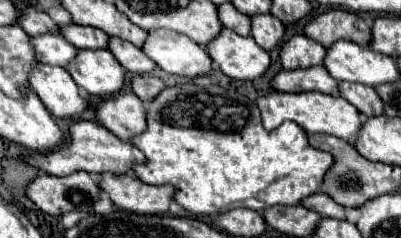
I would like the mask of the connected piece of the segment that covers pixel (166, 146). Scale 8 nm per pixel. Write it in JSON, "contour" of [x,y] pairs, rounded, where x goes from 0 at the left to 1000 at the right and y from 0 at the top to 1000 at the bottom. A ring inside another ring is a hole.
{"contour":[[[461,336],[451,353],[431,353],[431,361],[416,361],[401,378],[401,395],[392,395],[382,420],[372,420],[362,437],[362,479],[367,479],[367,546],[332,571],[327,605],[342,613],[367,681],[362,689],[332,689],[332,723],[347,756],[357,756],[362,773],[426,773],[436,790],[436,815],[431,815],[431,840],[456,866],[461,882],[481,891],[481,899],[556,899],[566,882],[581,882],[581,874],[626,874],[626,882],[641,882],[641,891],[656,891],[661,874],[671,866],[686,866],[686,857],[706,857],[706,866],[736,866],[751,849],[751,832],[781,815],[796,798],[800,782],[800,748],[810,739],[810,714],[820,714],[820,697],[830,689],[830,655],[771,613],[766,597],[766,555],[751,546],[751,529],[741,529],[736,513],[706,513],[696,538],[686,546],[661,546],[656,521],[651,521],[651,487],[641,471],[641,437],[626,429],[621,412],[611,412],[606,395],[586,387],[586,378],[566,378],[546,353],[531,353],[531,345],[501,345],[496,336]]]}

